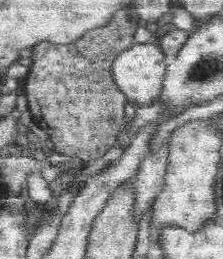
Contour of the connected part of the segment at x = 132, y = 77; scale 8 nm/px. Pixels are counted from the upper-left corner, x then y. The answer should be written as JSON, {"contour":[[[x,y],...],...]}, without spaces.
{"contour":[[[135,44],[133,48],[120,52],[112,60],[112,78],[125,93],[127,102],[134,107],[146,107],[156,103],[159,100],[160,92],[167,72],[167,63],[164,59],[164,53],[159,46],[154,44]]]}

